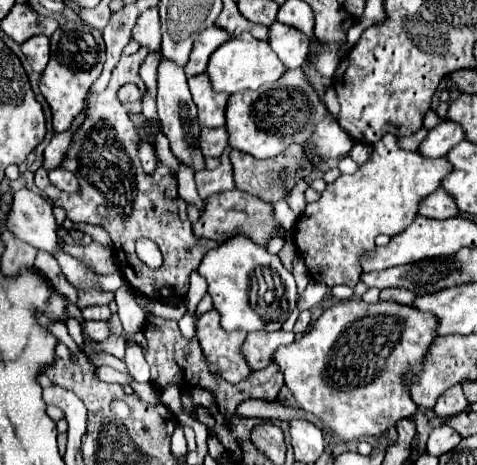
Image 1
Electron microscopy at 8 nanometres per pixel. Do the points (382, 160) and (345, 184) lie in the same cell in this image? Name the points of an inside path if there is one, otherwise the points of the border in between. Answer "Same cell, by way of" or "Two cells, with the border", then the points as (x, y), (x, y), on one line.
Same cell, by way of (376, 183)

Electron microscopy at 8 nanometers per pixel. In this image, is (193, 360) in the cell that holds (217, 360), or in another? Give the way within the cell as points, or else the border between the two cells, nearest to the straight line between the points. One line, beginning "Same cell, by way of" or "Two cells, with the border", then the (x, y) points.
Two cells, with the border (195, 338), (199, 341), (205, 362), (208, 364), (208, 371), (211, 374), (219, 375), (230, 383), (234, 383)

